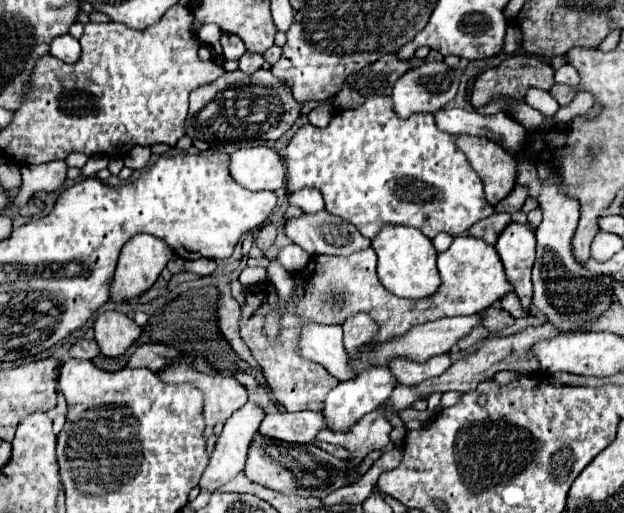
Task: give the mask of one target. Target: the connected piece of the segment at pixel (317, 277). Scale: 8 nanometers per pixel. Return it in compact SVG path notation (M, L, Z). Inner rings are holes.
M458 236L454 238L452 246L444 252L438 254L438 270L442 276L442 286L440 290L424 300L406 300L406 298L398 298L394 294L390 294L378 280L376 276L376 262L372 262L372 248L362 250L362 252L354 252L350 256L312 256L310 262L306 264L304 270L298 272L298 286L294 288L292 296L288 298L288 302L284 304L284 308L280 310L280 332L274 340L270 340L264 332L264 320L270 312L278 310L280 300L278 300L278 292L276 286L268 280L254 284L254 286L244 286L242 292L246 296L246 302L242 304L242 314L240 314L240 336L246 342L246 346L250 348L252 356L256 358L256 362L262 368L262 374L266 378L266 384L270 386L274 398L290 412L300 412L300 410L322 410L324 408L324 398L326 394L339 384L339 381L331 376L324 368L318 368L316 362L306 360L300 356L298 352L298 342L300 342L300 330L304 326L304 322L316 322L316 324L344 324L348 318L352 318L358 312L366 312L376 324L378 324L378 334L368 342L372 344L382 344L388 340L394 340L402 334L406 334L410 328L414 328L416 324L426 324L438 318L446 318L446 316L464 316L464 314L478 314L486 308L490 308L494 302L498 302L500 298L506 296L506 292L512 292L512 284L508 282L506 274L504 274L504 266L500 262L498 252L494 250L494 246L486 244L484 240L472 238L472 236Z

